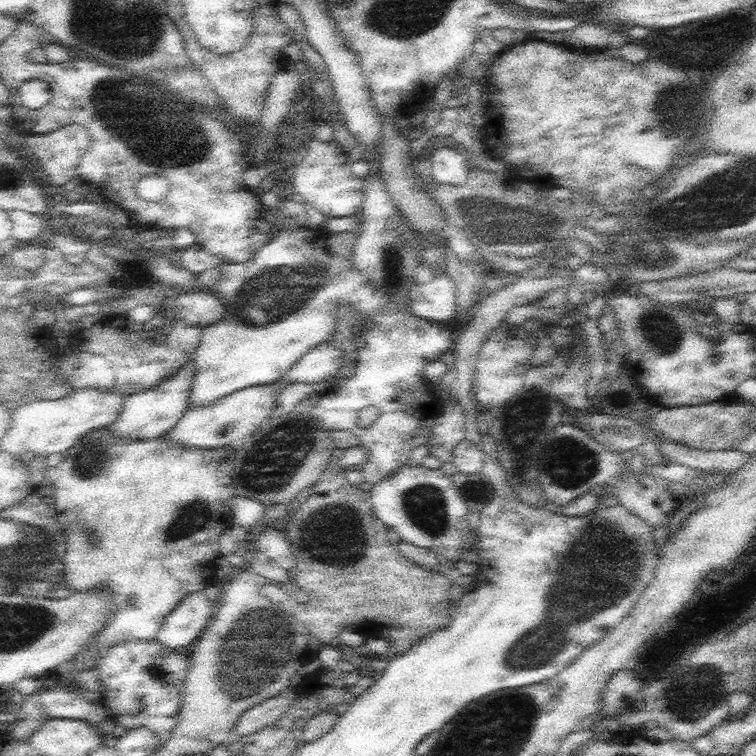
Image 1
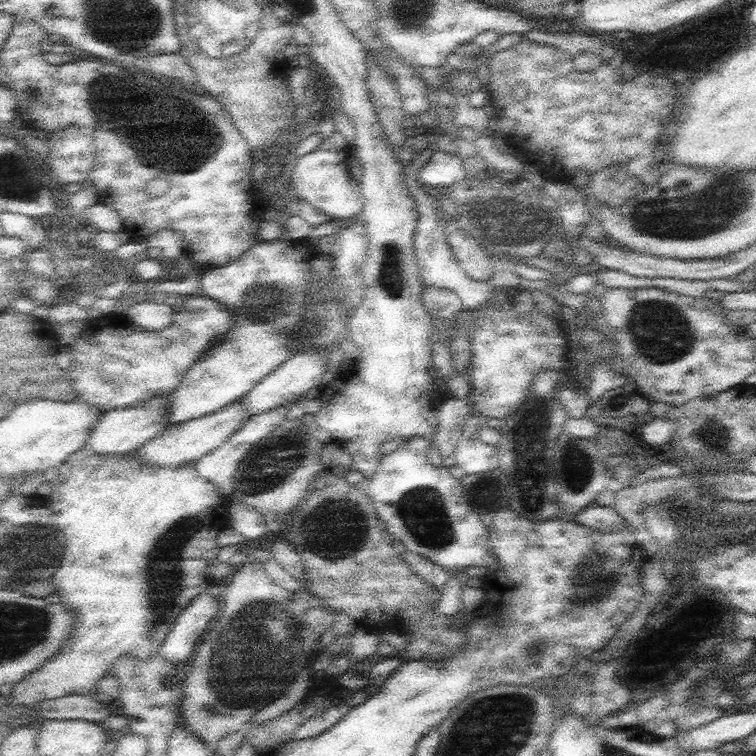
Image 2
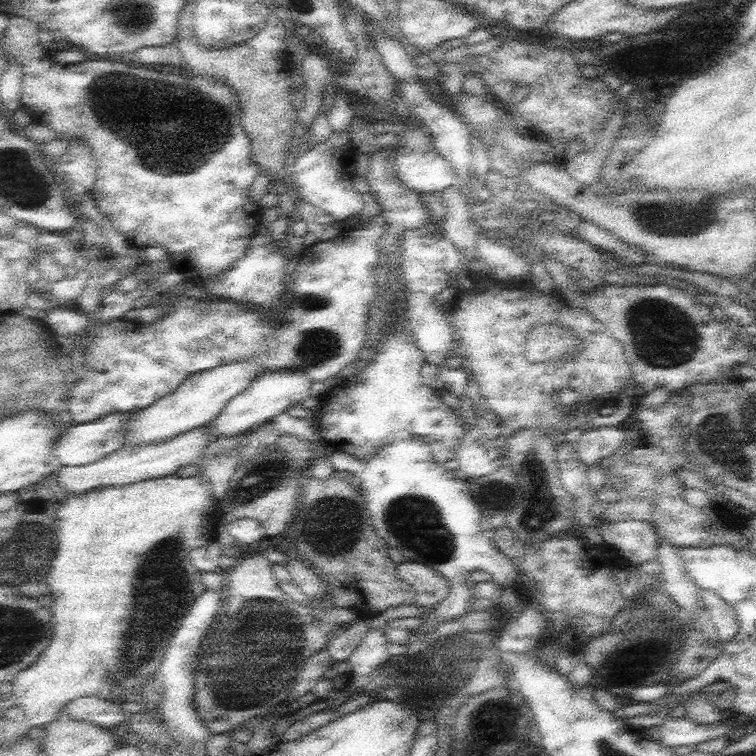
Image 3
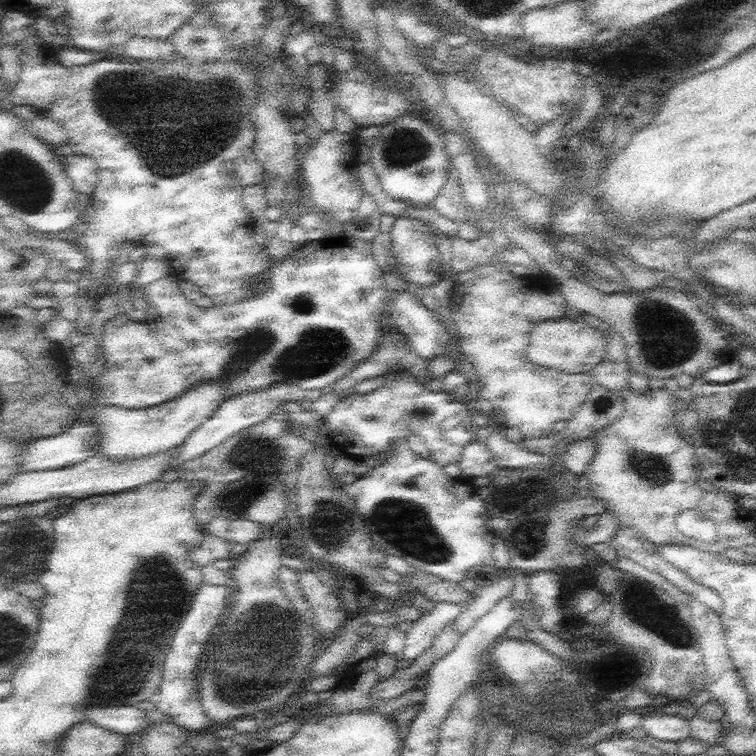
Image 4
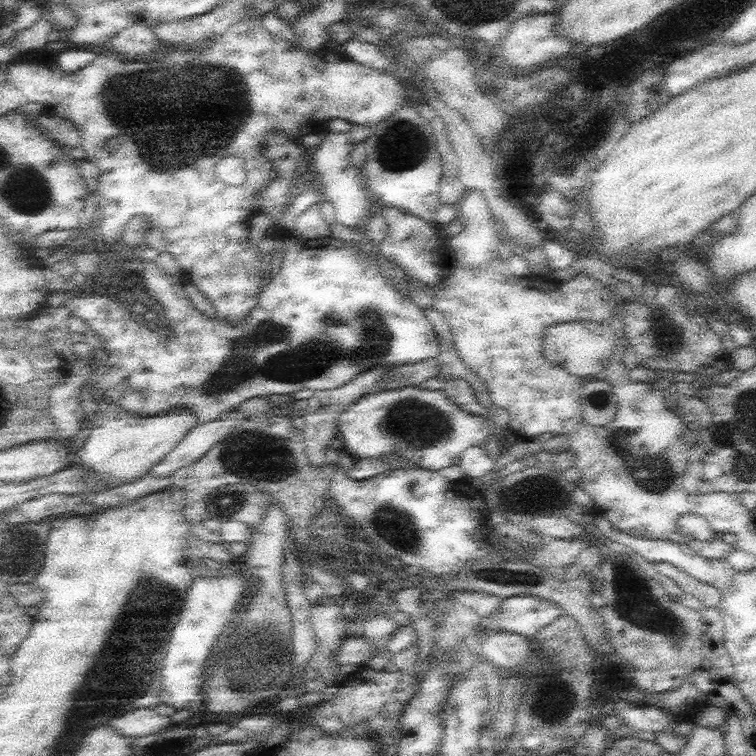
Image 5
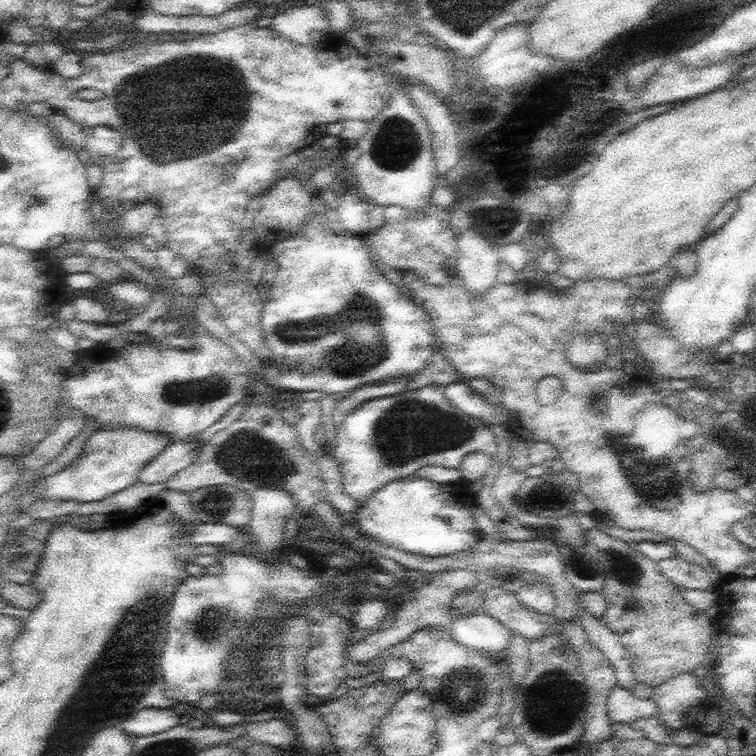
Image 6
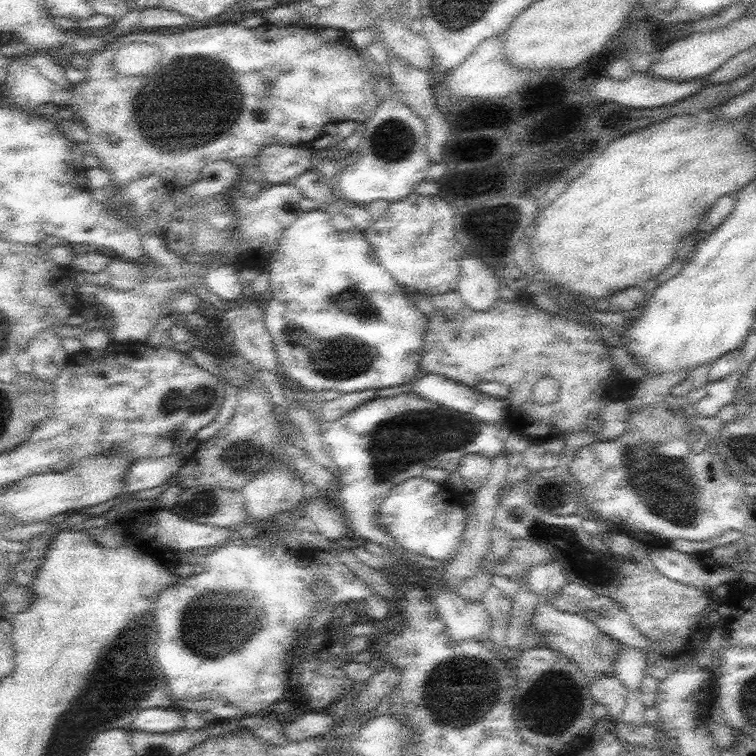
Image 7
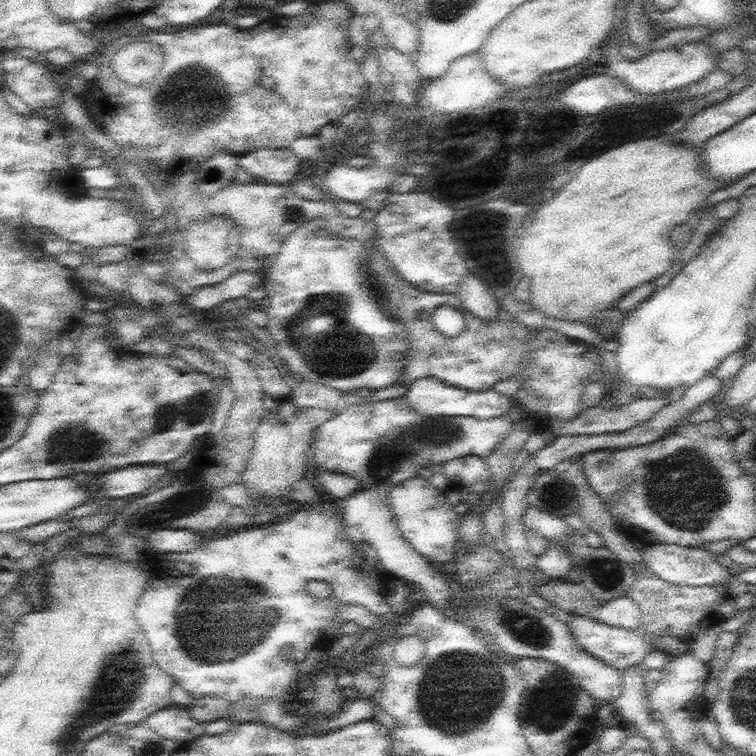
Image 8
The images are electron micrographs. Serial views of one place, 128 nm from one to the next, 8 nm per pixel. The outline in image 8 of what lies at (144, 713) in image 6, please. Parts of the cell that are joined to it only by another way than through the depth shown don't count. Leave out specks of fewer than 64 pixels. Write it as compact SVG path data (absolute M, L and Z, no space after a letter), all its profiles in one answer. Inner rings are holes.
M170 706L148 716L146 723L166 740L187 744L206 734L204 723L197 722L184 706Z

